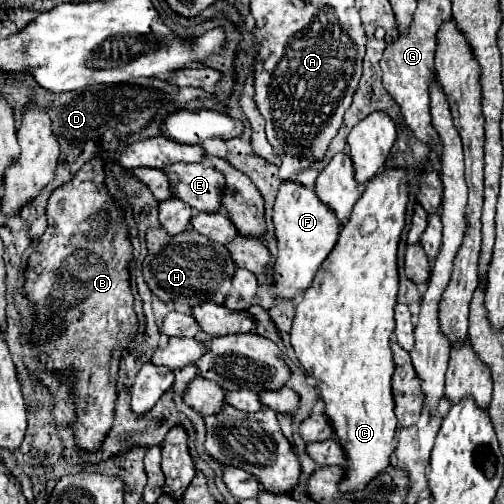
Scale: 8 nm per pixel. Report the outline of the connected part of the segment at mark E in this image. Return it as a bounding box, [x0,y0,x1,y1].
[162,160,224,212]

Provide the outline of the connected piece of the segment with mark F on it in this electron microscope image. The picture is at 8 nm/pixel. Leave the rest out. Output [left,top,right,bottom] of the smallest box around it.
[272,182,340,300]

